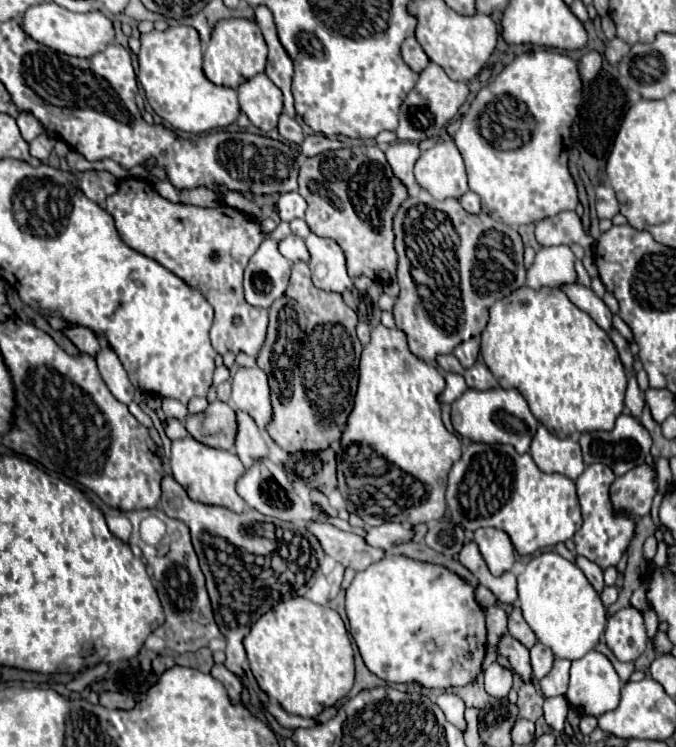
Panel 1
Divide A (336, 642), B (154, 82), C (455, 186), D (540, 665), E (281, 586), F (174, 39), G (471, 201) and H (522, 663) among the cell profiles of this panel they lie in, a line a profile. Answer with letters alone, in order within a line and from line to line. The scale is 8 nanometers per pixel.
A
B F
C
D
E
G
H

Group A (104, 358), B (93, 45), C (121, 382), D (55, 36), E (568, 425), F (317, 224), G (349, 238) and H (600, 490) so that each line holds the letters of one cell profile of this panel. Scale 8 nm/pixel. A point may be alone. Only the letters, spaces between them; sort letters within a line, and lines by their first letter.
A C
B D
E
F G
H

